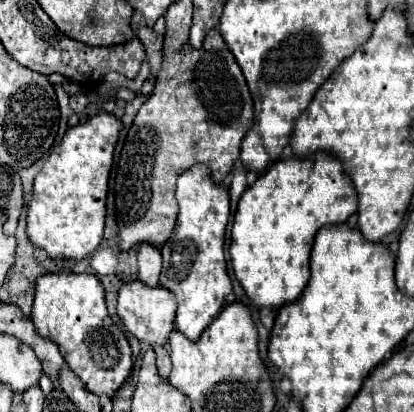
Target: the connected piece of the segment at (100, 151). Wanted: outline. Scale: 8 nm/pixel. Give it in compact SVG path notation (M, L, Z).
M100 111L70 127L58 145L49 151L34 181L34 197L28 205L28 237L34 247L44 249L52 259L84 259L102 241L108 177L114 163L114 147L122 121Z

